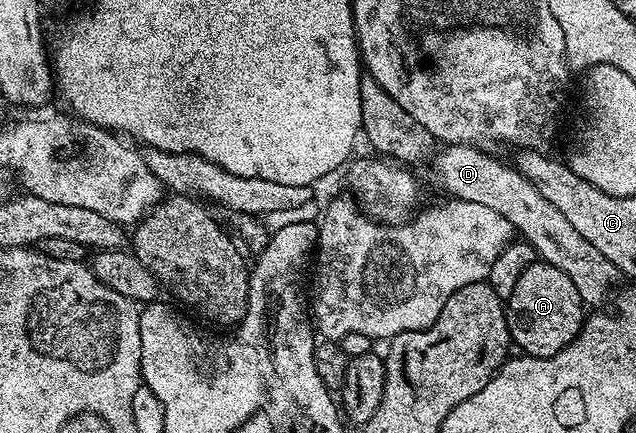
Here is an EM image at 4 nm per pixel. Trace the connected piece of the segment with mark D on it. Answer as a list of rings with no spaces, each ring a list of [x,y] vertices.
[[[450,144],[440,148],[432,158],[432,181],[450,198],[473,201],[486,205],[504,216],[512,228],[534,248],[544,263],[560,269],[577,287],[577,293],[586,306],[597,307],[607,295],[614,279],[618,278],[615,266],[598,252],[577,229],[570,224],[555,205],[545,200],[519,171],[483,153],[472,144]]]

